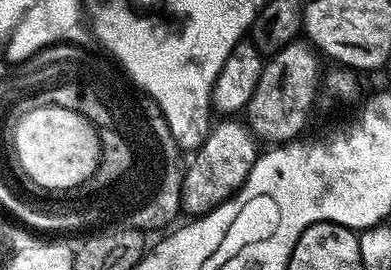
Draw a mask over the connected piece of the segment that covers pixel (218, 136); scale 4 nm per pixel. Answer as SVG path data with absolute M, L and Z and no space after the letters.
M234 116L215 121L211 125L208 136L193 151L191 160L185 167L182 186L181 209L190 216L201 216L214 210L222 202L227 202L252 172L260 153L259 139L245 121L237 122Z

